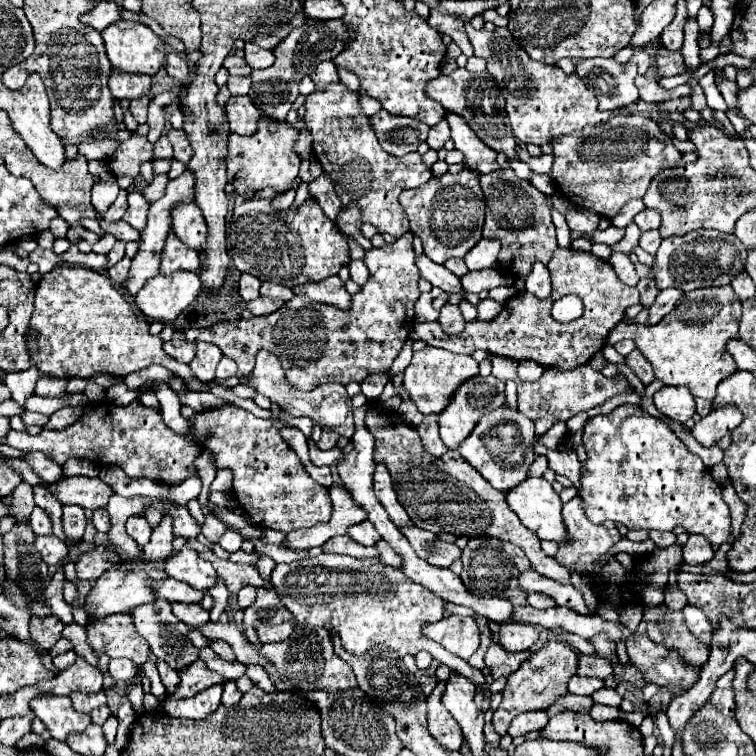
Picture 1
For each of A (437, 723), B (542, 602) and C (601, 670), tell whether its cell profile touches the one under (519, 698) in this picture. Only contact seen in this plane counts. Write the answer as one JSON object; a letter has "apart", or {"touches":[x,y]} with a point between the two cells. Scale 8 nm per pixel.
{"A":"apart","B":"apart","C":{"touches":[577,663]}}

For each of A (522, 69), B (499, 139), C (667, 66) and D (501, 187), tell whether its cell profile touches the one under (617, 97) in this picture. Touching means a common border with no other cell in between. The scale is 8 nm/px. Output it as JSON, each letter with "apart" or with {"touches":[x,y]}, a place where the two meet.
{"A":{"touches":[593,92]},"B":"apart","C":"apart","D":"apart"}

